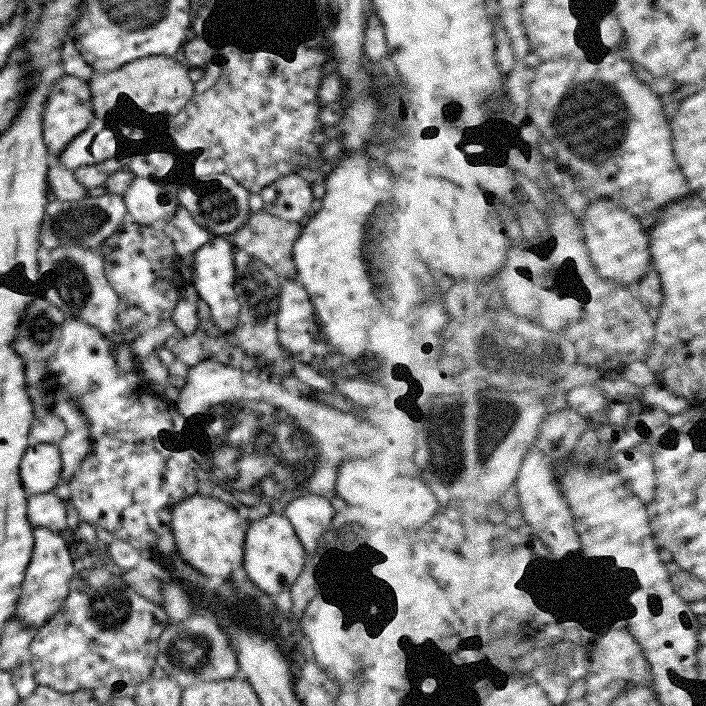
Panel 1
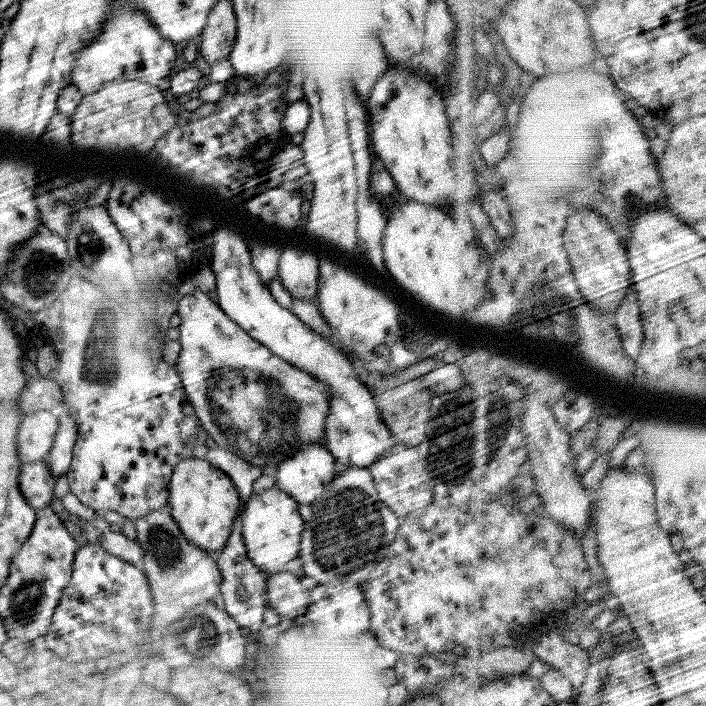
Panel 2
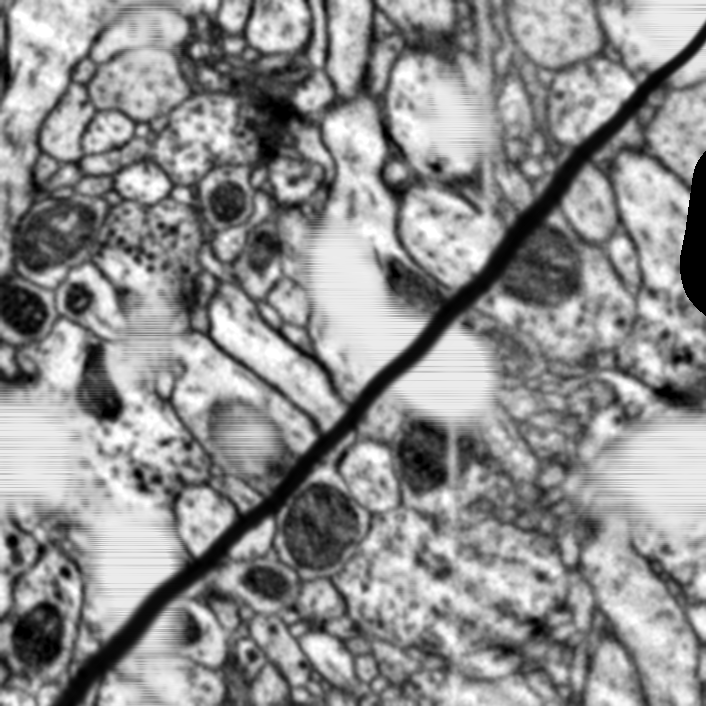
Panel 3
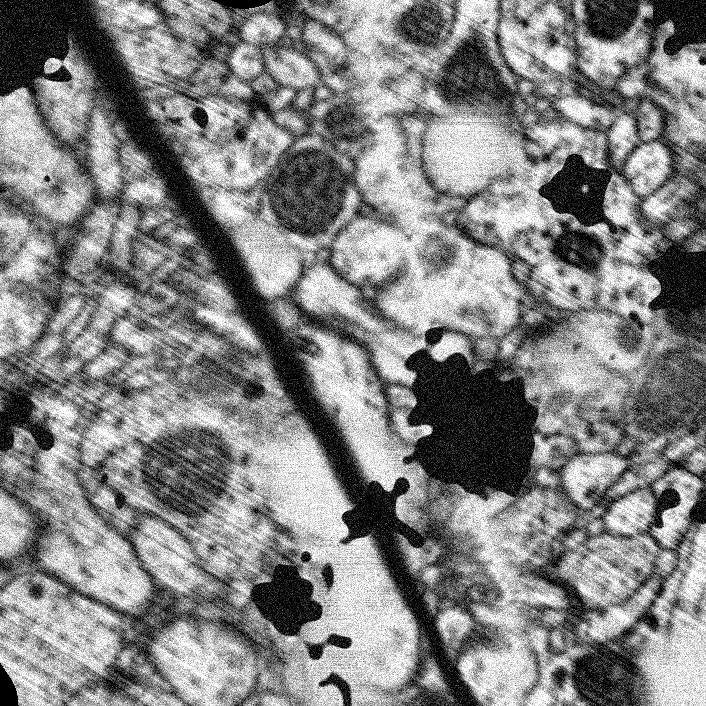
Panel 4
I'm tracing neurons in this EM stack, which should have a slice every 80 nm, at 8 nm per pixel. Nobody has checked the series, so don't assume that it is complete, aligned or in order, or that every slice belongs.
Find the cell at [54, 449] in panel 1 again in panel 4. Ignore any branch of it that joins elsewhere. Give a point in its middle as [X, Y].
[649, 164]

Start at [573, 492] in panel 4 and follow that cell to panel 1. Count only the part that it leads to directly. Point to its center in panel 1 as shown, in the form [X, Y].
[150, 206]

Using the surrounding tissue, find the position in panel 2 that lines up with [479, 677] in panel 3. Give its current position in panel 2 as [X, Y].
[495, 676]

